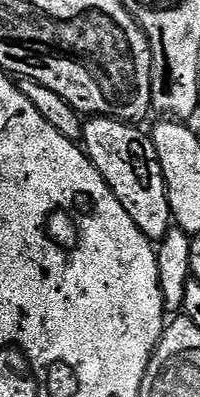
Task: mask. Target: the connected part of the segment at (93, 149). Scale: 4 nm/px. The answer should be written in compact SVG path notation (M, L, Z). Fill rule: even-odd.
M89 116L84 121L82 148L110 191L114 191L118 203L126 207L126 215L134 219L138 231L142 231L142 235L146 235L149 241L159 243L169 229L173 228L174 222L166 195L162 163L158 163L158 151L151 136L126 121L116 121L113 117Z

